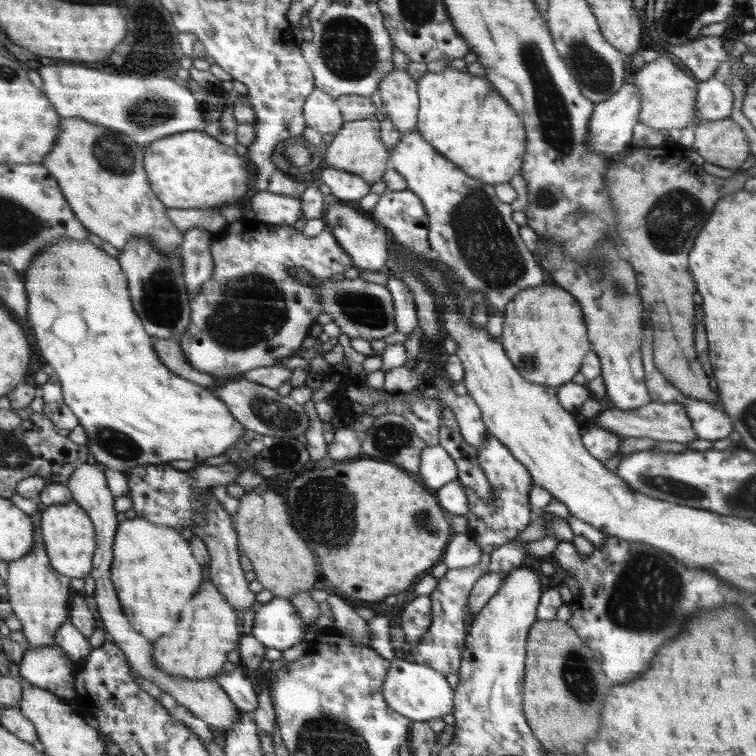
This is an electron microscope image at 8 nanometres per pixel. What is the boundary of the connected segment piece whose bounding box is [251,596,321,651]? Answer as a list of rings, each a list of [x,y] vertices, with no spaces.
[[[275,596],[267,604],[257,607],[251,635],[254,636],[258,642],[264,644],[265,647],[277,648],[283,651],[298,643],[302,643],[302,641],[304,641],[306,645],[312,645],[314,644],[314,640],[318,640],[321,632],[316,626],[314,626],[314,628],[304,627],[300,616],[292,607],[290,600]]]

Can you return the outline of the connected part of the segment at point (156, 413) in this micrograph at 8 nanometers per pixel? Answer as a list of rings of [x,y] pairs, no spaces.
[[[62,237],[54,240],[52,245],[46,245],[36,255],[36,259],[32,261],[32,265],[28,269],[26,280],[28,280],[26,286],[28,286],[28,298],[30,298],[30,320],[32,320],[32,326],[34,326],[34,332],[36,332],[41,354],[61,378],[66,402],[76,413],[80,426],[84,428],[88,437],[88,442],[86,443],[87,451],[92,453],[96,462],[99,461],[106,467],[114,468],[124,473],[124,471],[132,470],[134,467],[160,465],[161,463],[169,463],[172,460],[206,460],[210,456],[222,454],[226,448],[236,445],[236,441],[240,441],[240,437],[244,437],[246,428],[240,424],[238,419],[234,420],[232,418],[232,413],[228,412],[224,402],[220,402],[214,396],[214,392],[210,392],[206,387],[200,386],[198,383],[182,378],[174,371],[168,370],[168,367],[164,366],[163,362],[160,362],[159,355],[155,351],[153,338],[144,330],[143,321],[136,314],[134,303],[131,301],[131,291],[128,290],[128,278],[124,274],[118,258],[107,254],[104,249],[100,249],[89,240],[82,241],[72,237]]]

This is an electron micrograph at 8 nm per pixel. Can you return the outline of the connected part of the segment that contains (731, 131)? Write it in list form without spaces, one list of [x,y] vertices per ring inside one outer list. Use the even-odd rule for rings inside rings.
[[[730,117],[698,125],[692,146],[696,158],[731,170],[748,158],[746,134]]]

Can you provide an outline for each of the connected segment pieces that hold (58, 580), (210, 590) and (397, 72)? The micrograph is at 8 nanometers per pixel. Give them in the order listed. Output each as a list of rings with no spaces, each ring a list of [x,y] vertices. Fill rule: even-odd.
[[[38,506],[33,518],[36,524],[35,546],[26,556],[9,563],[7,583],[11,593],[11,601],[15,615],[24,624],[24,634],[28,638],[29,648],[36,649],[48,645],[58,645],[56,633],[60,627],[71,619],[71,608],[75,597],[71,577],[62,574],[52,565],[42,530],[43,513],[46,506]]]
[[[209,579],[200,585],[200,592],[184,606],[179,620],[170,634],[153,642],[152,659],[156,667],[168,675],[182,675],[188,679],[214,678],[226,662],[228,652],[236,648],[238,638],[243,635],[242,630],[238,630],[234,607]]]
[[[396,68],[379,84],[382,110],[390,117],[402,136],[418,126],[419,93],[418,82],[407,70]]]

